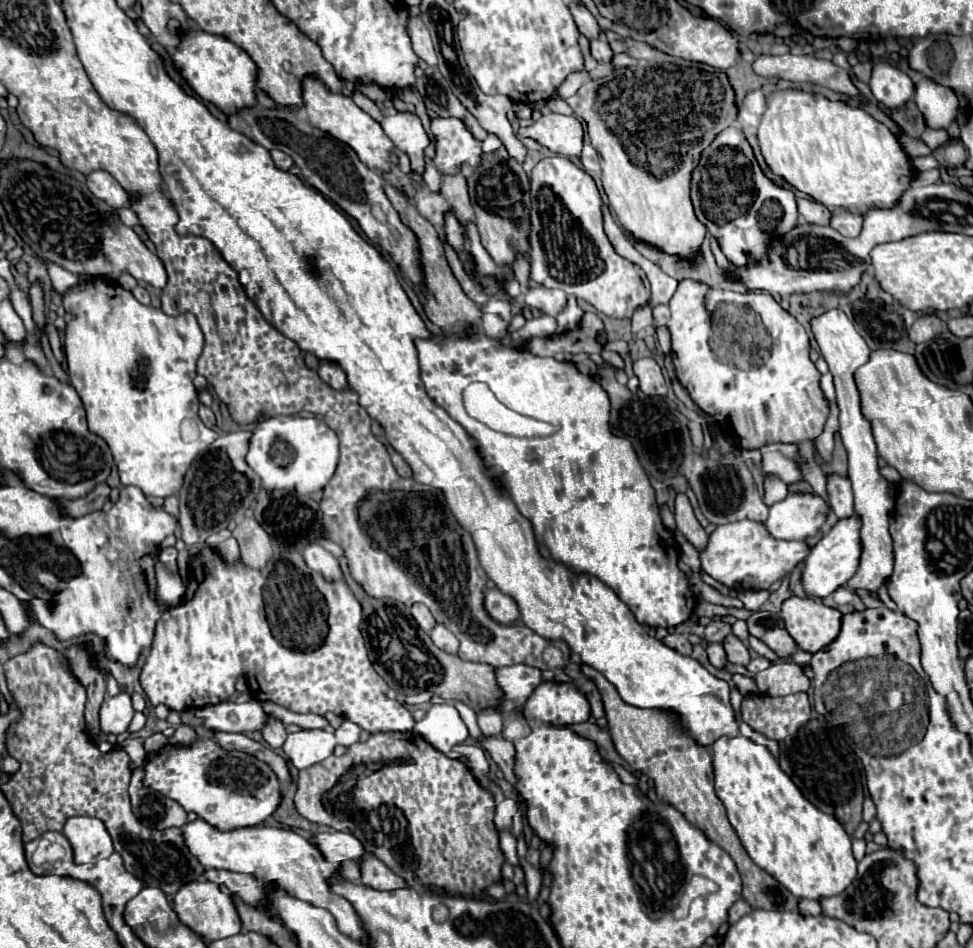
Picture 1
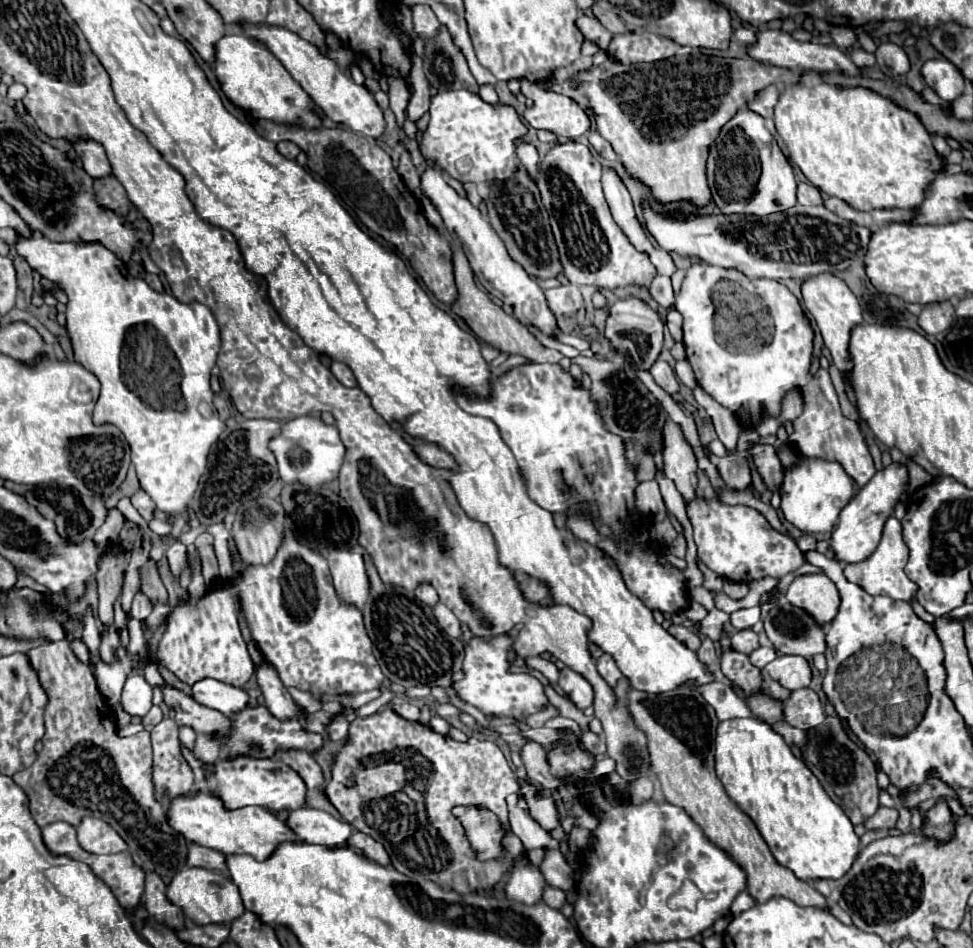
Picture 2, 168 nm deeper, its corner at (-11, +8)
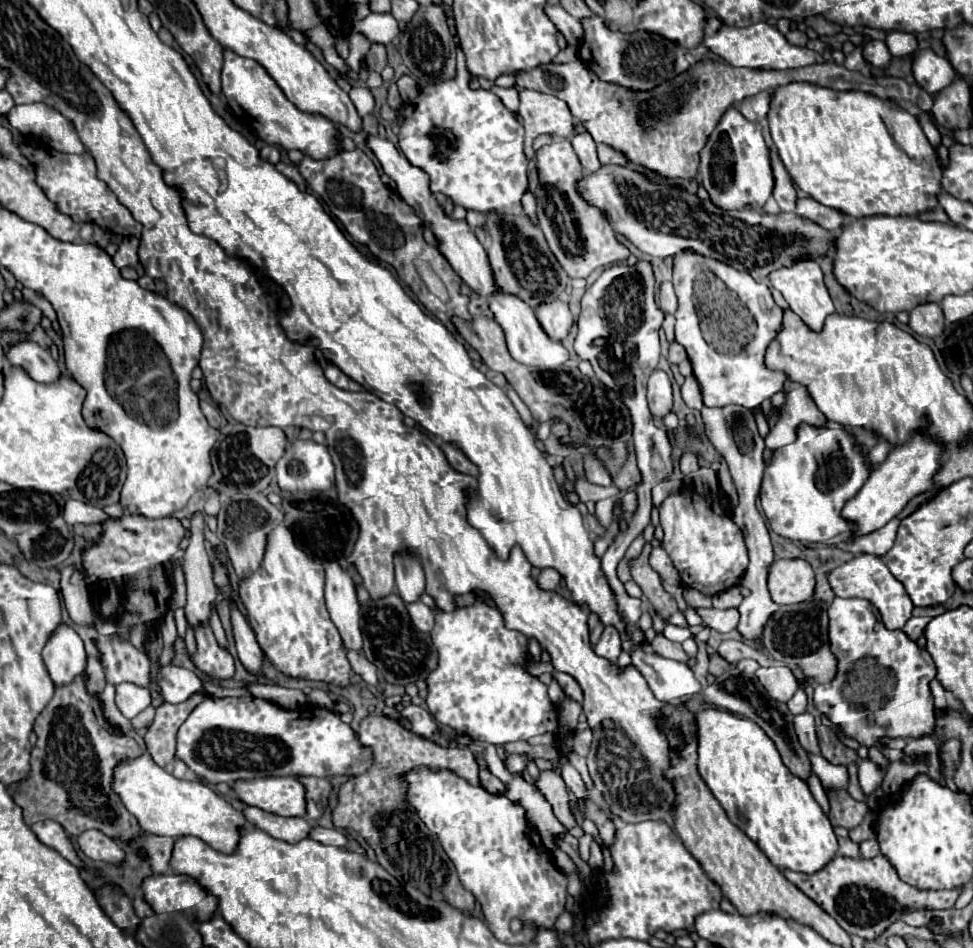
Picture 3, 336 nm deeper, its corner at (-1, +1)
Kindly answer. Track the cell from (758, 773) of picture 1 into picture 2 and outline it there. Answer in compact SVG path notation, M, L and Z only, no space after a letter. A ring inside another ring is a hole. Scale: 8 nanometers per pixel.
M728 719L720 721L716 733L716 775L722 781L728 797L756 823L776 861L796 873L802 881L838 879L850 869L860 851L860 839L846 813L828 797L820 781L806 763L790 751L784 739L762 719Z

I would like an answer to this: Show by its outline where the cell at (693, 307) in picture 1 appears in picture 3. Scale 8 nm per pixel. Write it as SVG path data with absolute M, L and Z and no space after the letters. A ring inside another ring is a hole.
M680 252L674 256L672 284L678 296L678 310L674 314L676 342L686 348L704 406L722 408L738 404L754 410L764 400L784 390L784 372L768 370L764 364L768 344L782 328L782 310L774 304L766 284L758 284L746 272L738 272L732 266L694 252ZM722 292L734 294L724 294L722 302ZM744 292L764 292L766 306L758 306L756 312L752 312L752 308L744 304Z

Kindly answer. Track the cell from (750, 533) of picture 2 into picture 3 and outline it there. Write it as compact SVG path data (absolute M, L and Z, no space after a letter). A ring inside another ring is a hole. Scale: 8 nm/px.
M696 492L672 494L660 506L660 524L664 528L664 550L680 570L684 588L714 596L740 582L748 566L748 548L744 534L736 528L718 496L700 496Z

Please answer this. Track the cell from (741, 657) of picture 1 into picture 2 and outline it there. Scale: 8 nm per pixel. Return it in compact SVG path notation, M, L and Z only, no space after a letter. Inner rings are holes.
M742 629L732 637L732 649L750 655L754 649L758 649L758 635L752 629Z

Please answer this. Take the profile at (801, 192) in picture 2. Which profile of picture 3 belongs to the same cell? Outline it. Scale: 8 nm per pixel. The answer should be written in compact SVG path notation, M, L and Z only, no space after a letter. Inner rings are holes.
M772 154L772 170L774 170L774 200L778 202L782 212L794 212L796 210L796 188L792 184L790 174L786 172L784 164L780 162L780 158L776 154Z

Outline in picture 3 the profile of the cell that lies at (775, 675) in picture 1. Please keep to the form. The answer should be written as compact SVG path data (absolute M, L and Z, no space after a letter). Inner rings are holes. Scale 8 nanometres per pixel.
M788 666L758 668L756 676L758 676L760 684L766 688L766 692L778 702L788 702L794 696L794 692L798 690L798 680Z

